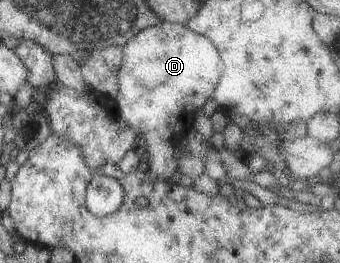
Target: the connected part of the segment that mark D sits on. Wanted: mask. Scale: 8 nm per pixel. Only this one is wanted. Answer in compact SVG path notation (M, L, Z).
M161 21L145 27L137 36L129 39L122 49L119 70L119 86L113 101L121 118L130 126L138 138L138 148L148 154L148 172L167 180L177 168L171 139L178 131L192 127L194 111L204 105L217 83L220 59L216 47L205 36L191 31L187 26Z

